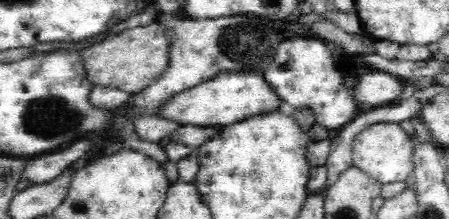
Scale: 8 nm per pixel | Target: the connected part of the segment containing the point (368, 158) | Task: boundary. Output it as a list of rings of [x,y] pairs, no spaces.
[[[399,123],[371,124],[353,139],[352,165],[362,169],[381,184],[405,181],[413,171],[413,144]]]

